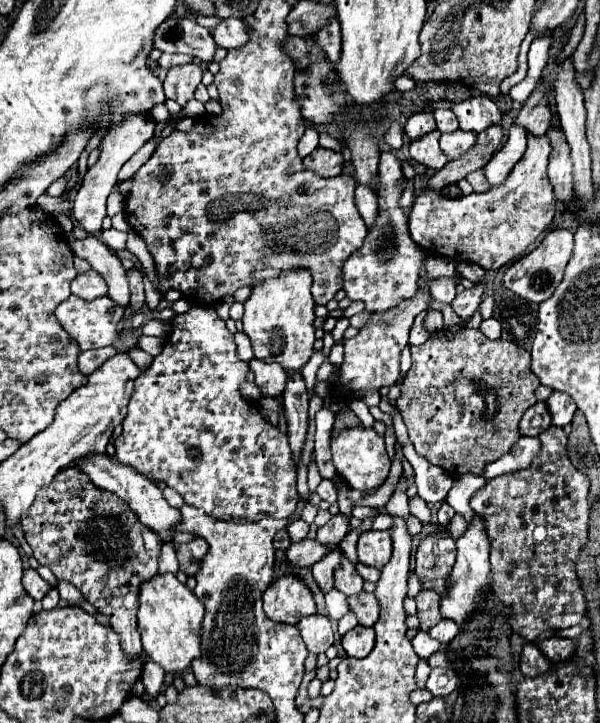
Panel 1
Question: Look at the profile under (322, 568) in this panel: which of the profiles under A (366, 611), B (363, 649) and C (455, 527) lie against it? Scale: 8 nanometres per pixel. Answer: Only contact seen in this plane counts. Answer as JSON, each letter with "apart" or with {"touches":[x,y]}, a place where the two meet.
{"A":"apart","B":"apart","C":"apart"}

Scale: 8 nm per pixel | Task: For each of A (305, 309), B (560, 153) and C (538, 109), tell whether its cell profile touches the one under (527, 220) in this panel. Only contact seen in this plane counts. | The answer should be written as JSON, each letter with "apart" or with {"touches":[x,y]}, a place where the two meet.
{"A":"apart","B":{"touches":[548,165]},"C":{"touches":[536,135]}}

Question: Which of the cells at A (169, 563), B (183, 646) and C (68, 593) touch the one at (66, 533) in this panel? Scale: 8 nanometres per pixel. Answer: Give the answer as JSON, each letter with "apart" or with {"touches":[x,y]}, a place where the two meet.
{"A":{"touches":[159,557]},"B":{"touches":[137,610]},"C":{"touches":[74,586]}}

